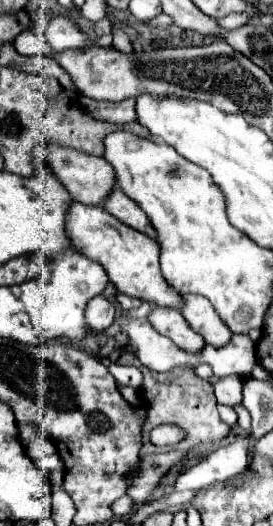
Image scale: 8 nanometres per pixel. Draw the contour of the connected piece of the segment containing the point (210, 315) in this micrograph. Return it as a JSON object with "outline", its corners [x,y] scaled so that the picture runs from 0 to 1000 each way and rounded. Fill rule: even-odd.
{"outline":[[[670,559],[670,582],[663,582],[663,597],[685,608],[685,616],[744,639],[744,646],[758,654],[780,658],[817,658],[839,650],[839,643],[853,639],[846,627],[810,612],[810,605],[795,601],[788,586],[773,582],[766,570],[751,570],[751,563],[722,563],[722,559]]]}

